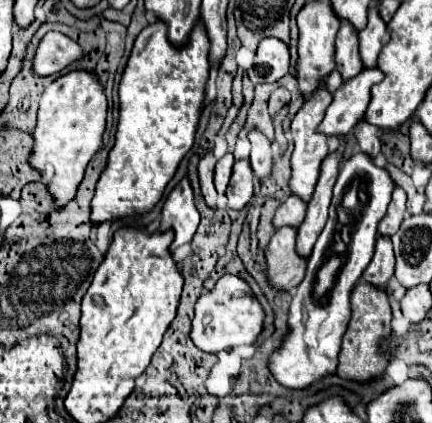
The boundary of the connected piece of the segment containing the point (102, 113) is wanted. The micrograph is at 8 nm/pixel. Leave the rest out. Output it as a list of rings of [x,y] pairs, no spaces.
[[[77,69],[57,77],[45,91],[39,103],[39,119],[33,131],[35,147],[31,153],[31,165],[39,171],[51,163],[55,167],[53,179],[47,183],[57,207],[63,207],[75,197],[75,191],[83,179],[83,171],[89,159],[101,149],[101,137],[107,119],[107,97],[99,77],[93,71]]]

